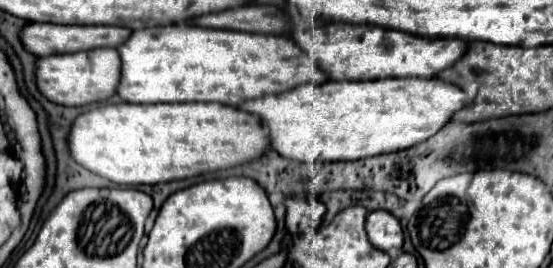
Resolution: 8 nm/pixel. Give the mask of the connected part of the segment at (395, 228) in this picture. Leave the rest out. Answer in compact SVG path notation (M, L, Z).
M373 211L367 215L367 235L373 247L381 251L403 247L403 229L395 215L389 211Z

